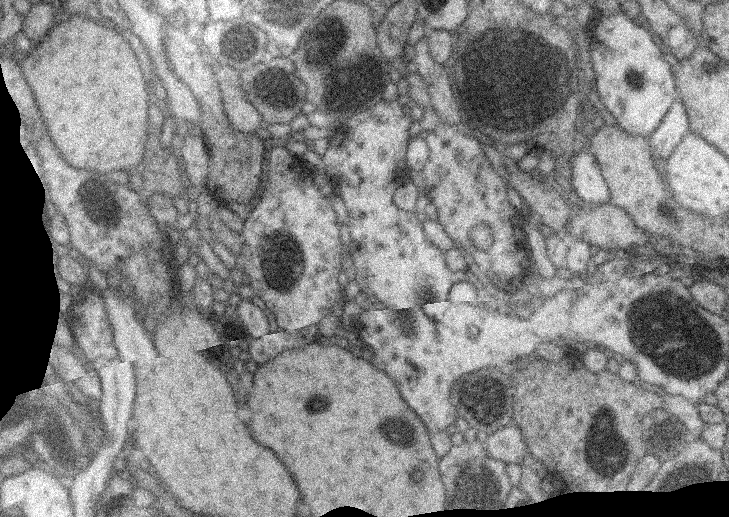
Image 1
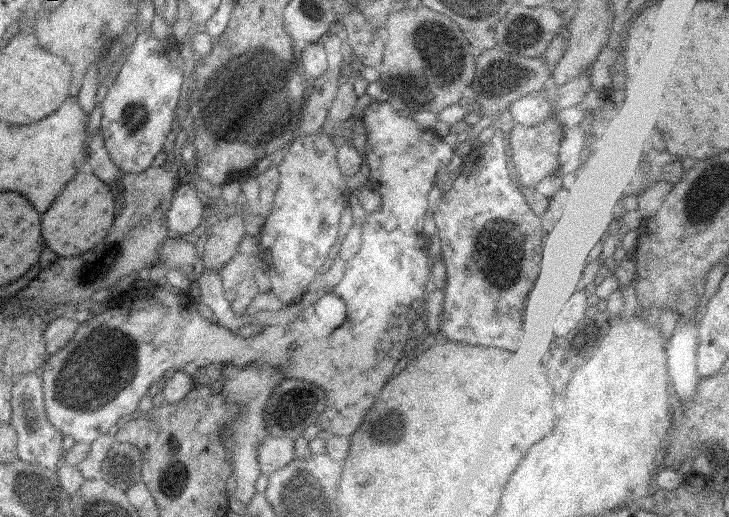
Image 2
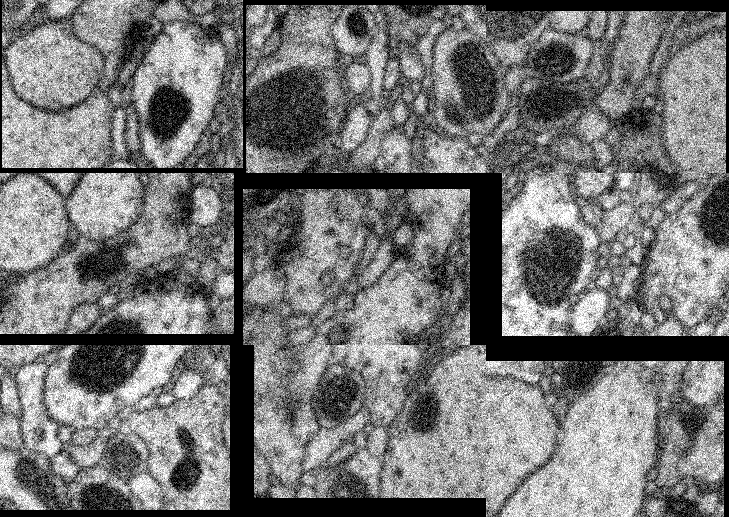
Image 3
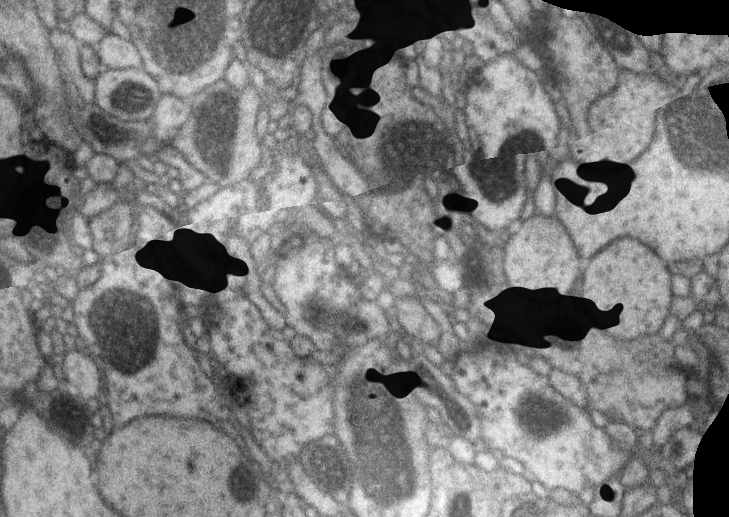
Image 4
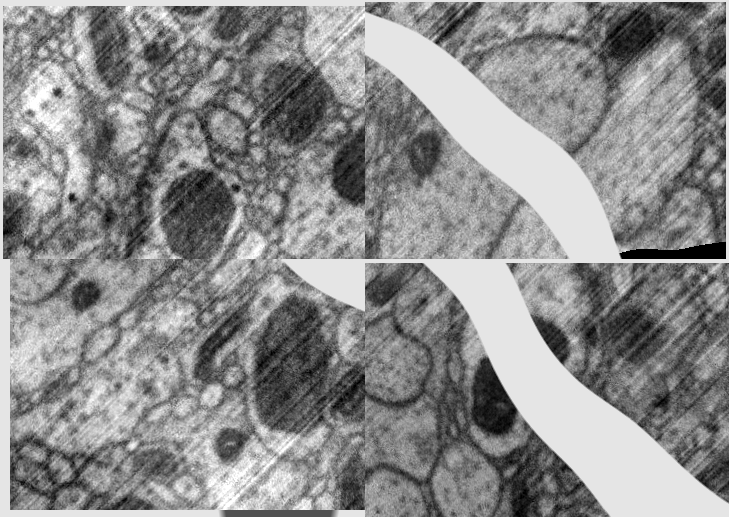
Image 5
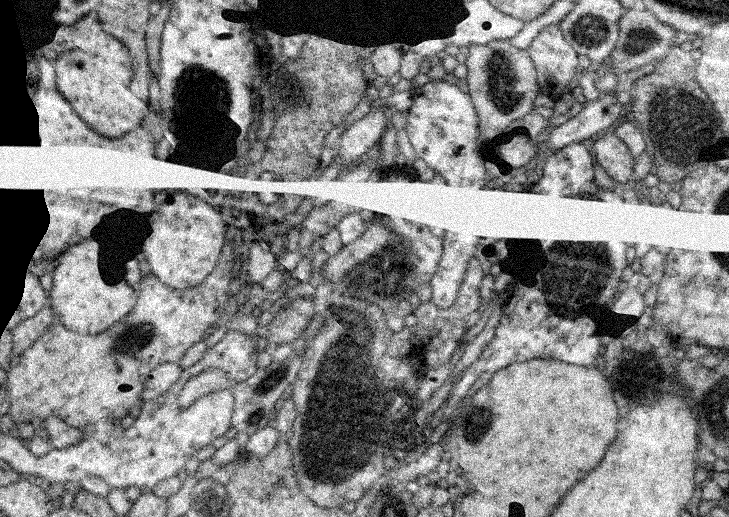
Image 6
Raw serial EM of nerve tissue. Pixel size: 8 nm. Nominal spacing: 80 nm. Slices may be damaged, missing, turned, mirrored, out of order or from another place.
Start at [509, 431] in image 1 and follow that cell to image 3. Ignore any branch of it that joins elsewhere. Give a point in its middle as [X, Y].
[324, 443]

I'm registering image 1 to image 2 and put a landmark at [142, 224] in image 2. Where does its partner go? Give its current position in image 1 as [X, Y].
[639, 190]

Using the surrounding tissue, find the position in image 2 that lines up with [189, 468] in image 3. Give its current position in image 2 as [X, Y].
[176, 472]

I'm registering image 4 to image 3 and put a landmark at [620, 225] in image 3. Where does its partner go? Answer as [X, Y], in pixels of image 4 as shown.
[55, 290]

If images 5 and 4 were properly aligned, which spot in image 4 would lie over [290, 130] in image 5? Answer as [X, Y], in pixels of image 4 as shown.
[48, 241]

